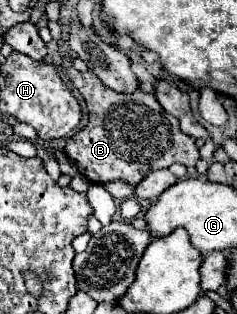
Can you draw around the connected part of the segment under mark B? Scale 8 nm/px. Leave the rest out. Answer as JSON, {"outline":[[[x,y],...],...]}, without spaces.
{"outline":[[[66,53],[60,65],[62,73],[80,91],[88,109],[88,123],[66,141],[64,153],[90,183],[124,181],[136,187],[148,171],[182,163],[194,167],[200,159],[194,139],[180,131],[178,119],[166,113],[152,93],[116,93],[100,83],[94,73],[80,73],[72,67],[72,55]]]}

